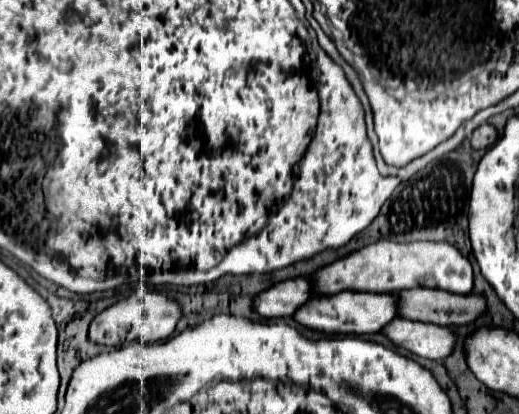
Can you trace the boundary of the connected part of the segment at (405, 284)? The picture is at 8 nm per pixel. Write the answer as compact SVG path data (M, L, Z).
M379 240L349 256L327 264L313 276L315 294L337 294L343 290L357 292L401 292L411 288L441 288L453 294L471 294L473 290L473 266L471 262L449 242L409 242L397 244Z

